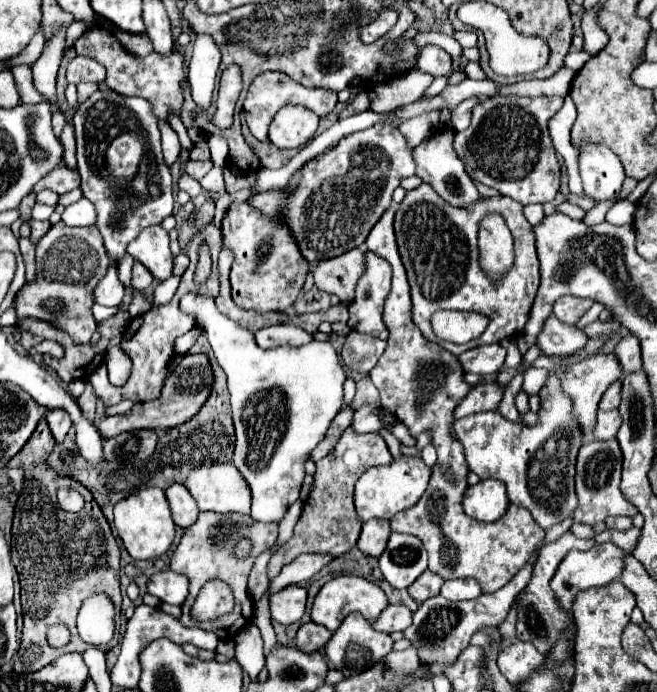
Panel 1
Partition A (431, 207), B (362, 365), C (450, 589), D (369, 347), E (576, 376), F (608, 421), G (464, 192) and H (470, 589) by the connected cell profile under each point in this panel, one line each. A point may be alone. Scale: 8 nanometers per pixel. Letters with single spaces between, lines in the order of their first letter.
A
B D
C H
E
F
G

